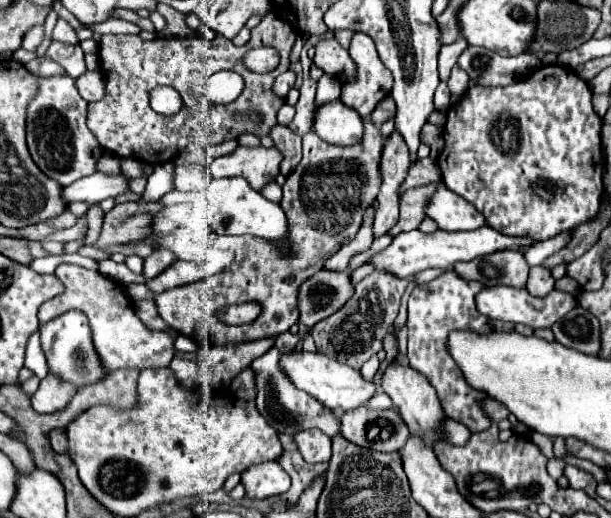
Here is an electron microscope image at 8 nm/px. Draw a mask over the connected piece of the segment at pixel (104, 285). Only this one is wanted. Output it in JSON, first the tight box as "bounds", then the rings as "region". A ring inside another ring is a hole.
{"bounds":[39,263,173,373],"region":[[[61,263],[61,271],[55,271],[55,275],[65,285],[65,293],[43,303],[39,309],[39,321],[49,321],[47,313],[67,313],[71,309],[81,311],[87,315],[93,331],[95,349],[103,361],[103,367],[107,373],[123,367],[167,367],[173,359],[173,339],[165,331],[151,331],[147,329],[139,317],[135,315],[133,303],[123,295],[123,287],[109,277],[103,277],[97,271],[87,271],[79,265]]]}

